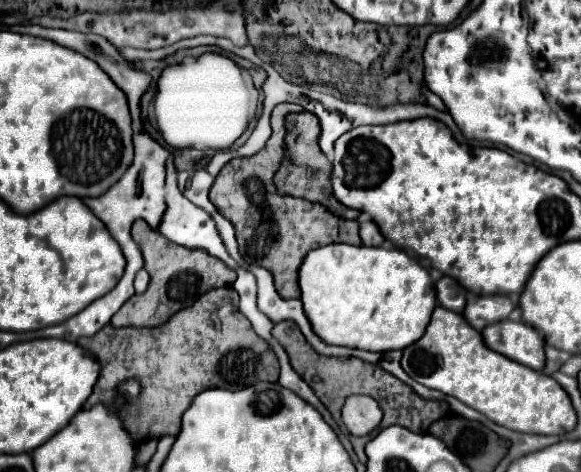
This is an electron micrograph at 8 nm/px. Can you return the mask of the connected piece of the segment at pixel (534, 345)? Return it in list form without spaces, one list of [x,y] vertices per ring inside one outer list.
[[[502,320],[482,330],[486,346],[514,362],[530,366],[532,370],[544,368],[544,340],[532,326],[524,322]]]

